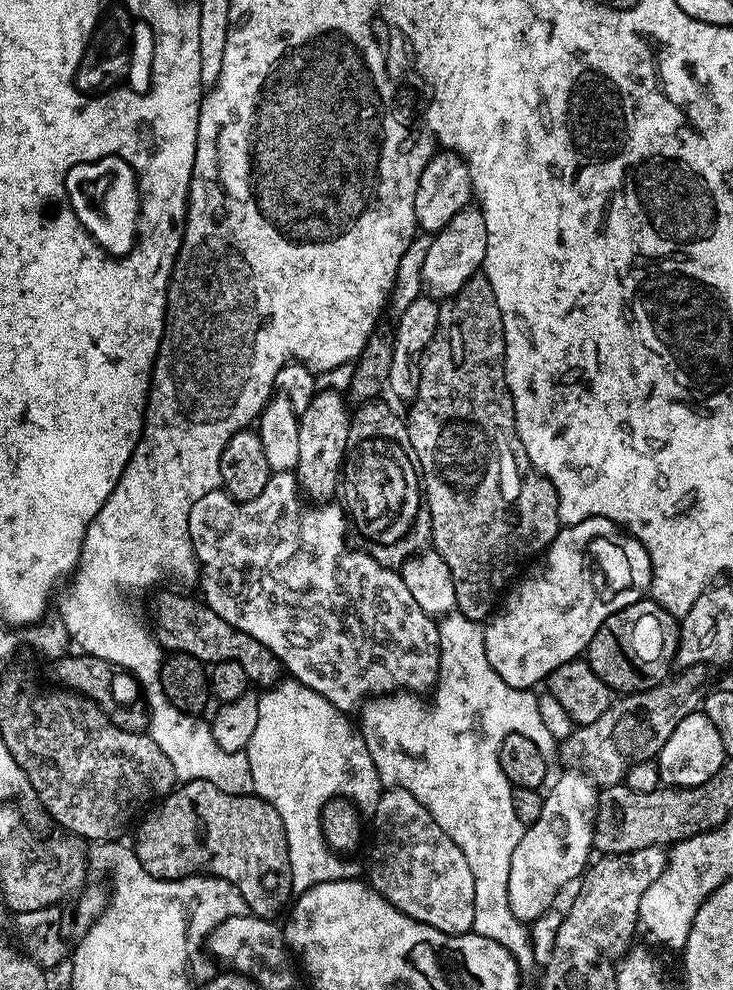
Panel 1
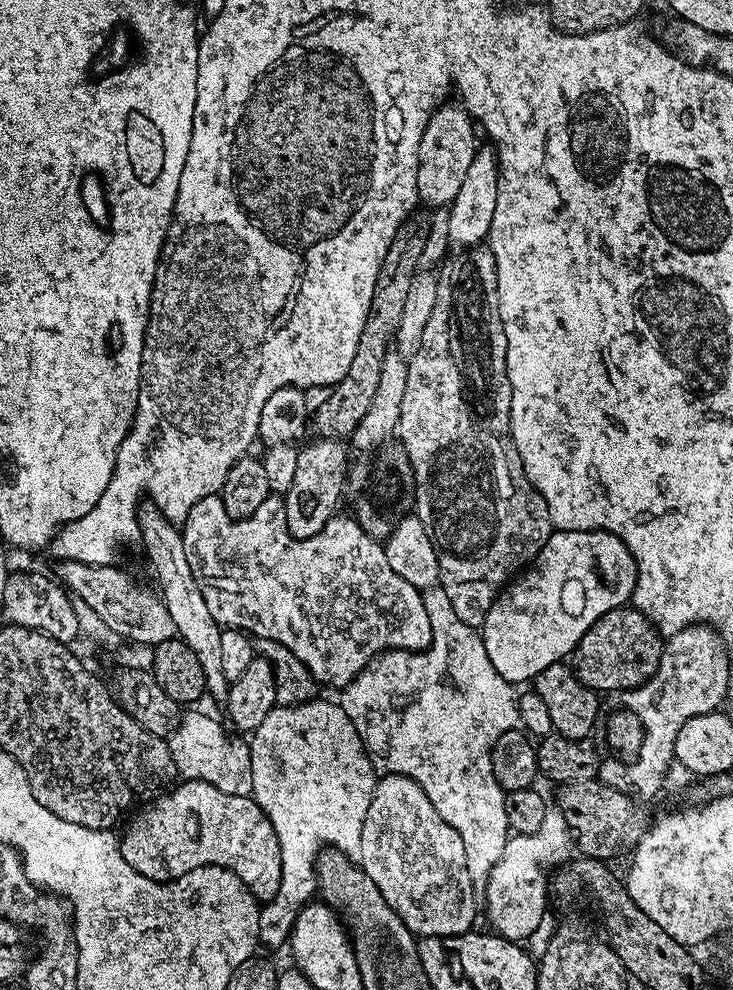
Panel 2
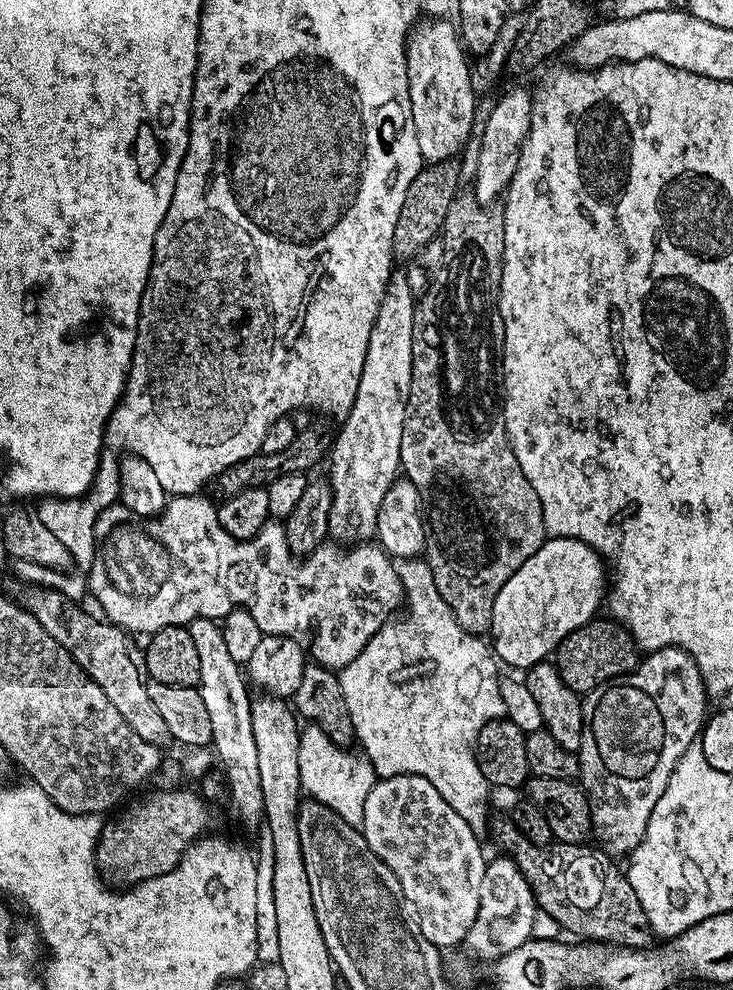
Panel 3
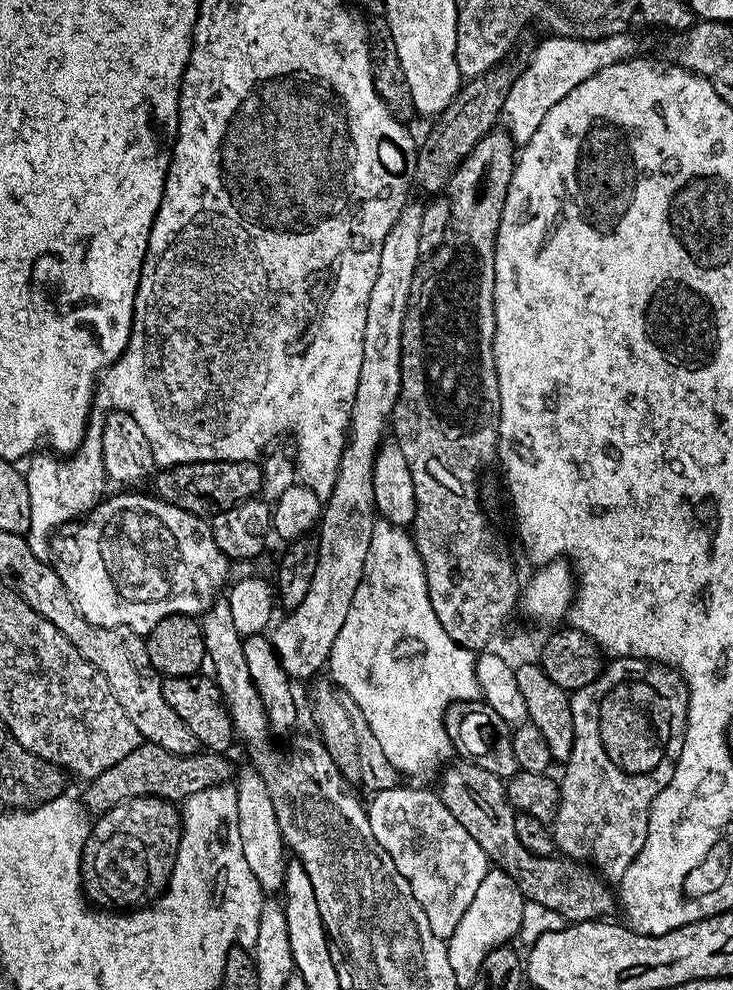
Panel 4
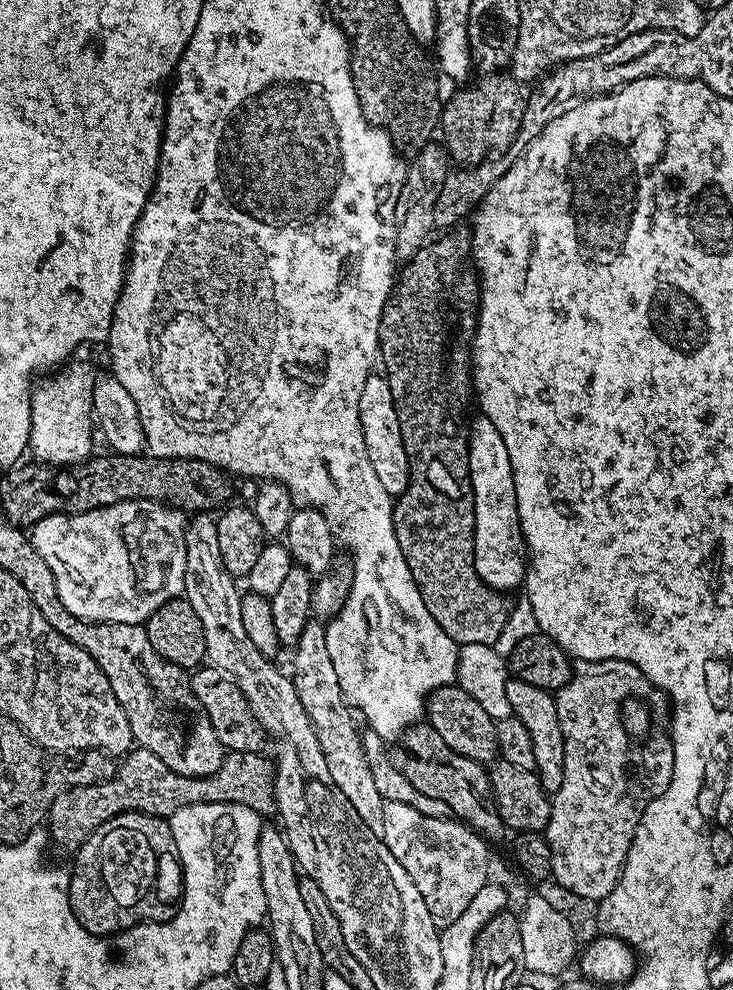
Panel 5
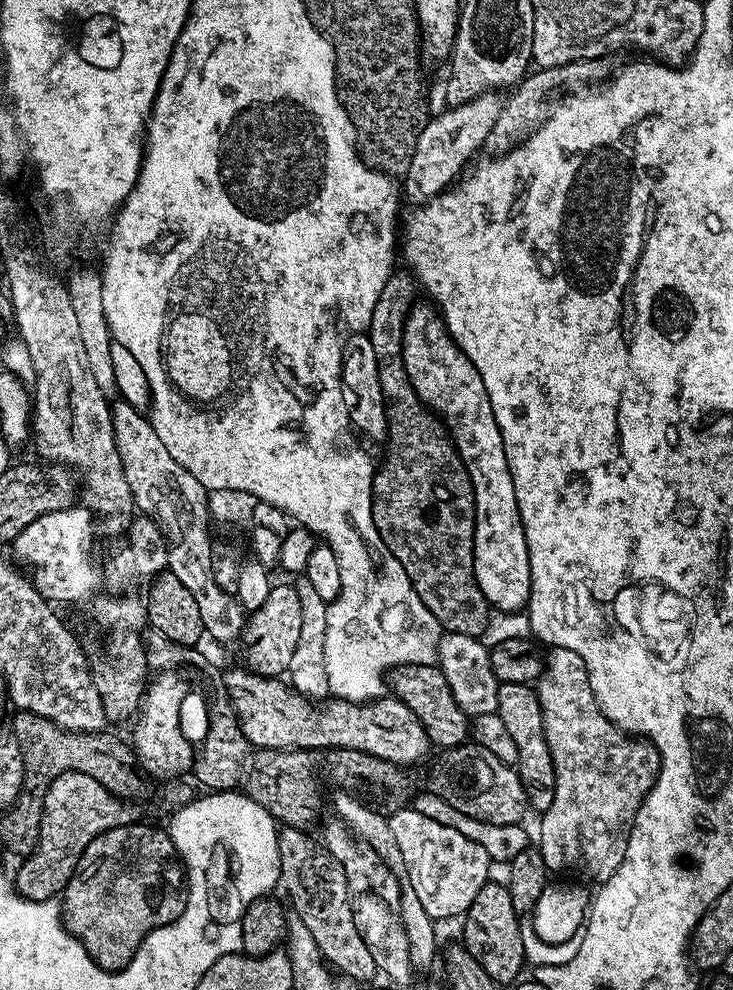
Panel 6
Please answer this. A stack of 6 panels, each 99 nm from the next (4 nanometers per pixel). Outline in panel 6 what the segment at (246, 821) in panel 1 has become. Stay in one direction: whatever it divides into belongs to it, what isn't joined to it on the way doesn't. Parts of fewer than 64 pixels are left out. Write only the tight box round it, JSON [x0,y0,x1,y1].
[62,822,184,970]

